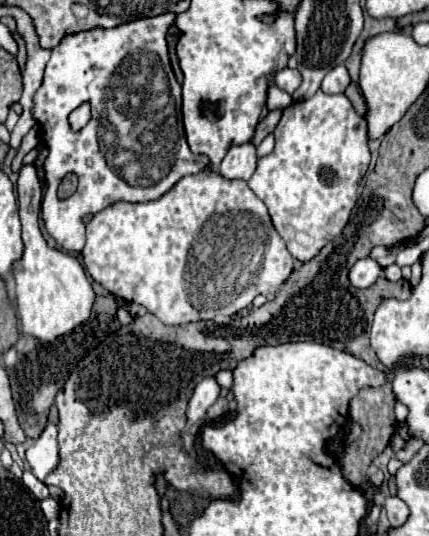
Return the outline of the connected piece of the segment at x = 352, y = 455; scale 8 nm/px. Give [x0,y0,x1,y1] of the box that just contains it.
[340,382,396,486]

